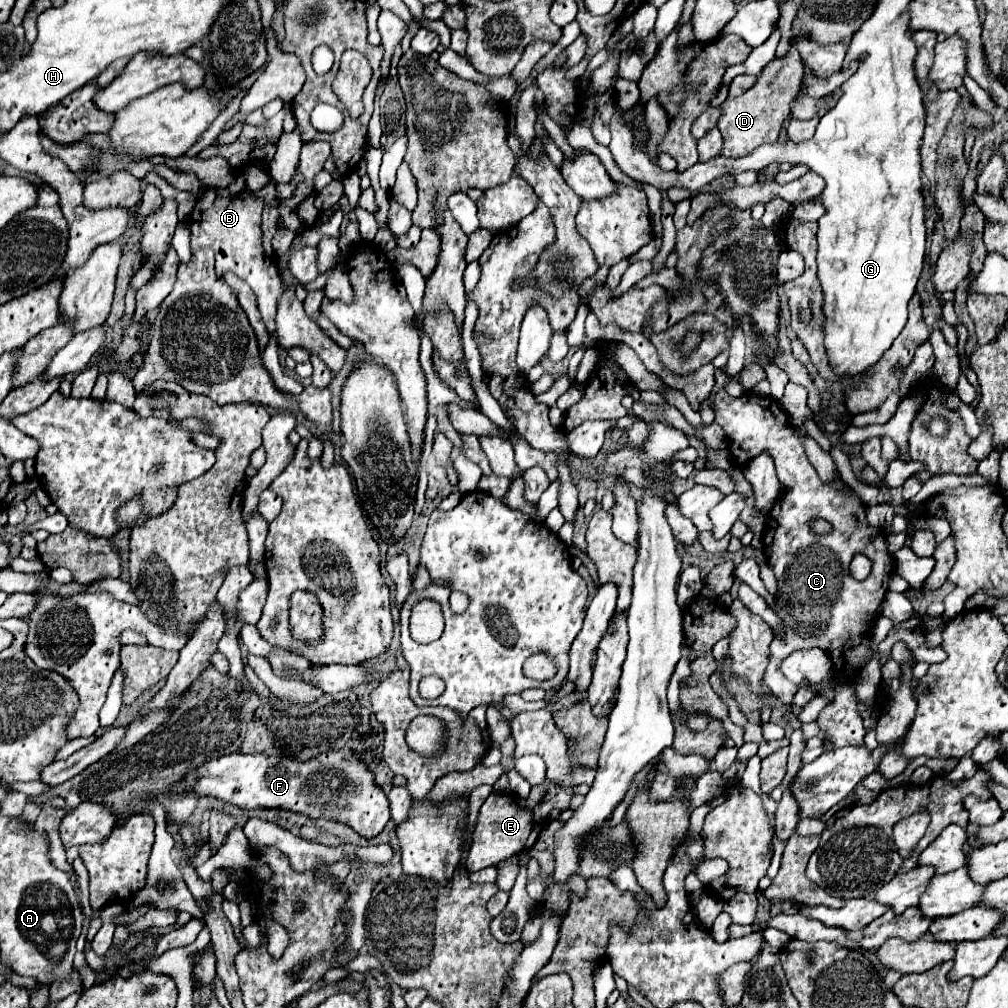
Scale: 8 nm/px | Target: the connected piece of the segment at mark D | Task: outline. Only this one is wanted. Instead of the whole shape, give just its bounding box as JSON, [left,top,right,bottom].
[717,46,804,156]

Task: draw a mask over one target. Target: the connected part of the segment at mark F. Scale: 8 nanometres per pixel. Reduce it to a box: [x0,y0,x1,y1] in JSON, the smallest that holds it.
[165,750,389,840]

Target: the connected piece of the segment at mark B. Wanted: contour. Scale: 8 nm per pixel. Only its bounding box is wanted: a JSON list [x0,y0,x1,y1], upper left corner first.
[189,142,331,332]

